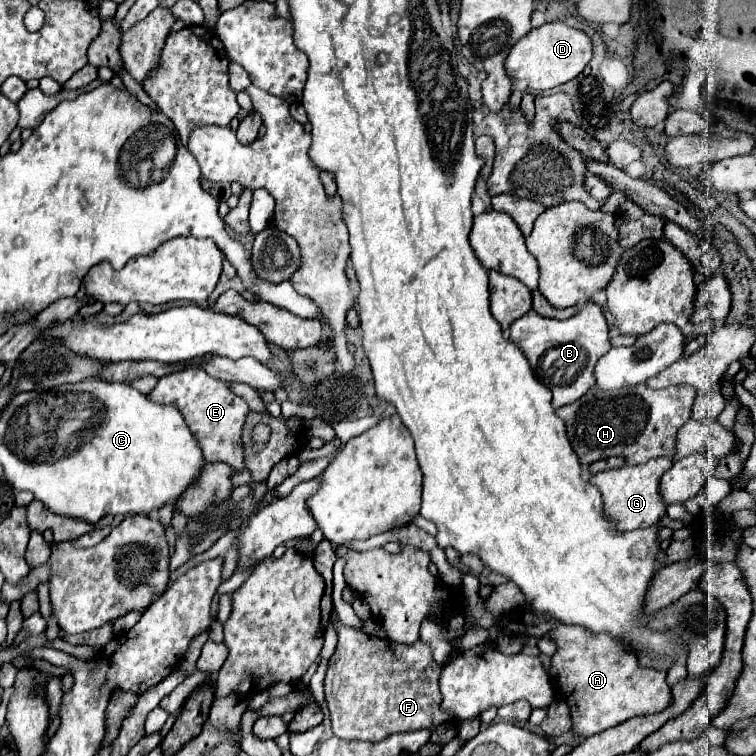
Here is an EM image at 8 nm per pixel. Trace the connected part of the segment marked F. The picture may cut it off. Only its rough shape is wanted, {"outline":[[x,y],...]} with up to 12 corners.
{"outline":[[335,620],[325,698],[341,740],[455,720],[425,642]]}

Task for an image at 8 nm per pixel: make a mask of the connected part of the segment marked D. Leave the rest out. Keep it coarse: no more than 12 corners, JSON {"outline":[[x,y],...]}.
{"outline":[[551,22],[511,48],[505,72],[543,92],[573,80],[591,38]]}

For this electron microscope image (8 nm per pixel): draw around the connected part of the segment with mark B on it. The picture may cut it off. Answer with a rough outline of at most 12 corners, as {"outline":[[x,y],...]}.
{"outline":[[603,308],[535,310],[509,326],[553,408],[595,384],[611,350]]}

